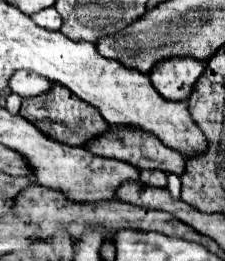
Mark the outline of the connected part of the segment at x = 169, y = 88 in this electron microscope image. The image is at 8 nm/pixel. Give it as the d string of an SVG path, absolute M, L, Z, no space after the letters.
M173 56L157 62L149 74L155 90L169 100L187 100L199 76L207 70L207 60Z

